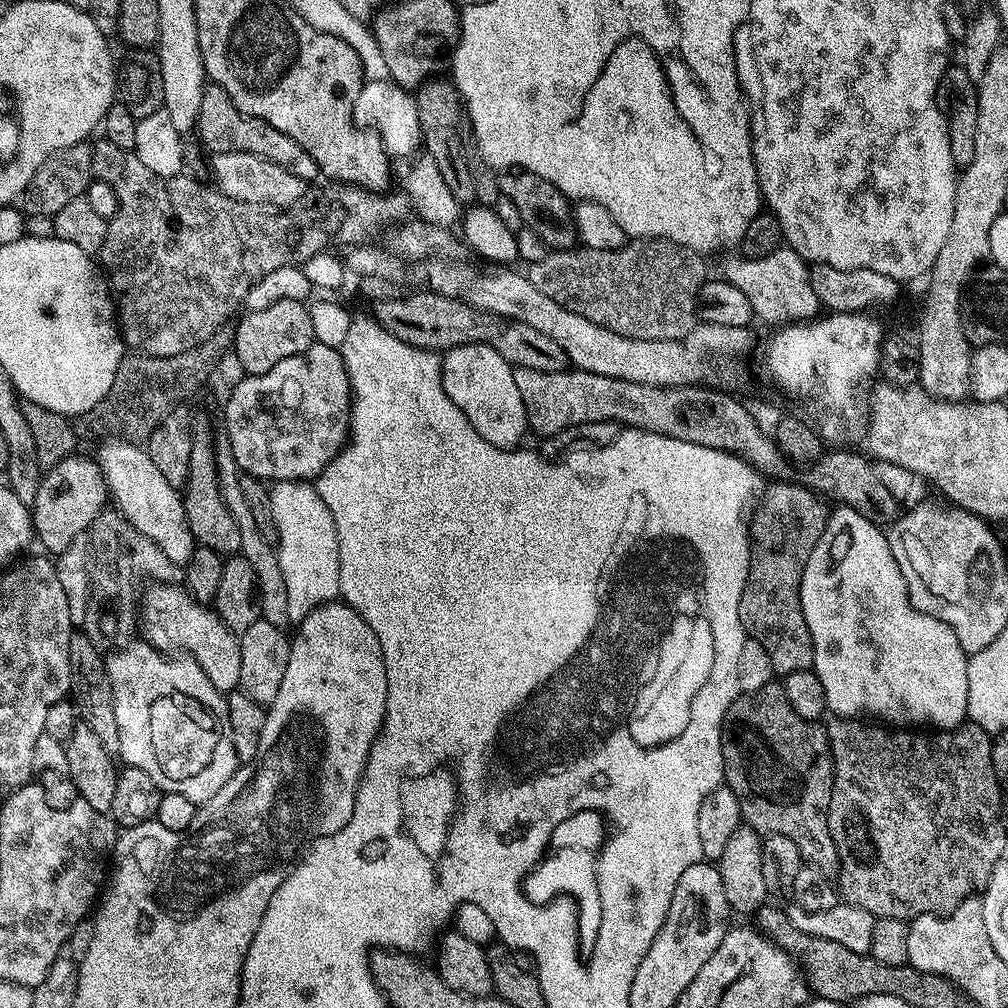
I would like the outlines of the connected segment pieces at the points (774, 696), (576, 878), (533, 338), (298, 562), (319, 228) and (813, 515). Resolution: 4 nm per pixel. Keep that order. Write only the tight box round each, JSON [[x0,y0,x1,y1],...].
[[722,682,840,874],[522,847,601,953],[374,290,570,372],[270,480,340,622],[92,138,330,356],[740,482,829,678]]

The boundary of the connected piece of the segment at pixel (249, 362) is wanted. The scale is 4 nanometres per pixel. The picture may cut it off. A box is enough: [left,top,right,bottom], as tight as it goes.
[234,301,314,376]

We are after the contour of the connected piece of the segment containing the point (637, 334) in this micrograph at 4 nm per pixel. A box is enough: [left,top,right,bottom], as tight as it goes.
[526,238,706,340]

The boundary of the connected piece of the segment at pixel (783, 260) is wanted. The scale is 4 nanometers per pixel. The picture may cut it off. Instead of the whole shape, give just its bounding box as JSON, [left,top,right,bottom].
[722,246,822,326]

